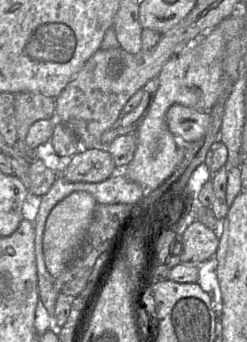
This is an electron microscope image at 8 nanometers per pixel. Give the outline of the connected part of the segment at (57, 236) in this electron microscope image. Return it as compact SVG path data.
M75 191L58 202L50 211L43 232L43 255L47 271L59 277L68 263L75 256L89 228L97 205L92 195L85 191Z

